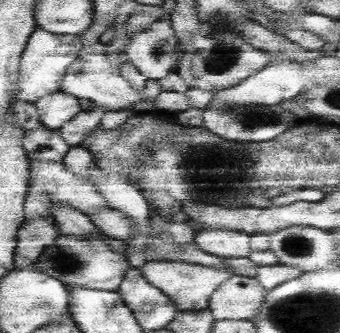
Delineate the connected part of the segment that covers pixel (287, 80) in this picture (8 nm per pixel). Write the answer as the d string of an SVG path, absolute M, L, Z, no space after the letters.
M289 64L289 66L267 65L250 77L244 78L237 86L231 86L231 88L212 94L206 109L225 110L233 108L235 104L249 106L249 104L277 104L281 100L285 101L285 98L291 98L291 96L301 92L301 88L303 88L303 84L307 80L303 76L303 72L305 72L305 68L297 66L297 64Z

